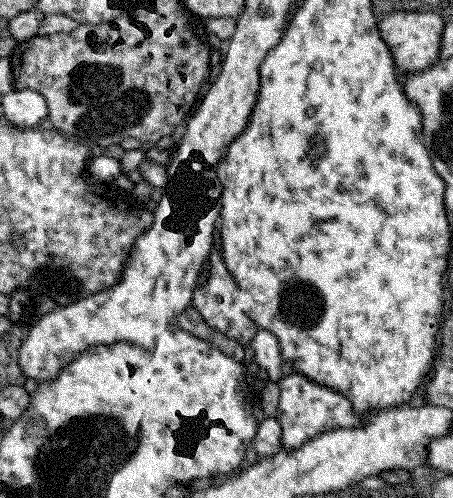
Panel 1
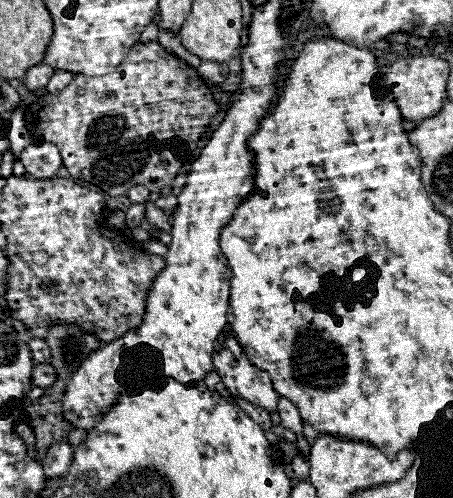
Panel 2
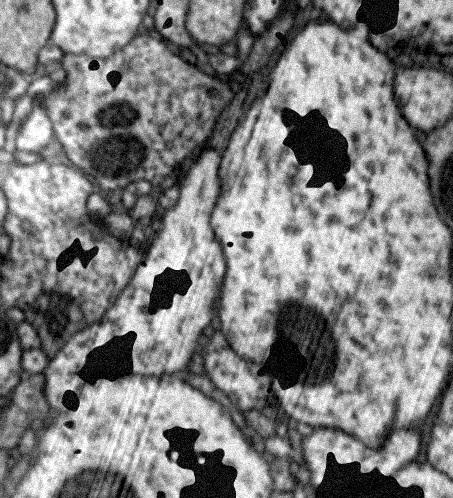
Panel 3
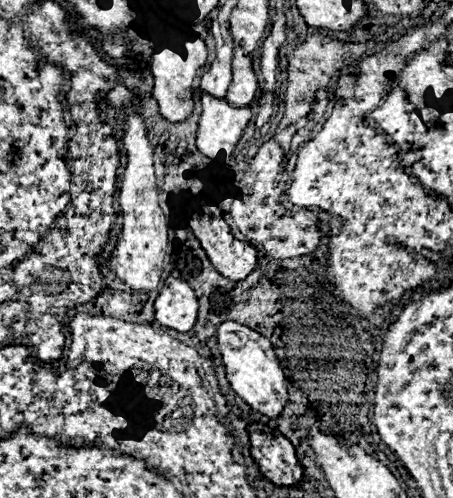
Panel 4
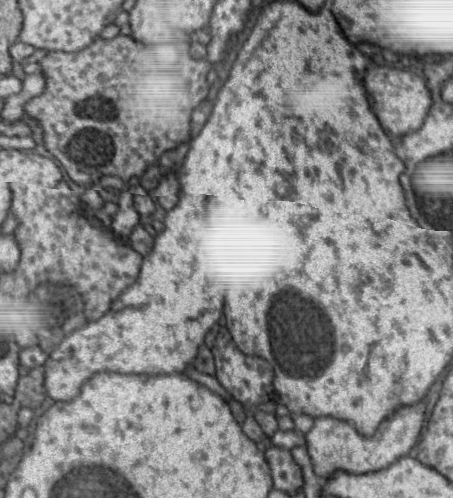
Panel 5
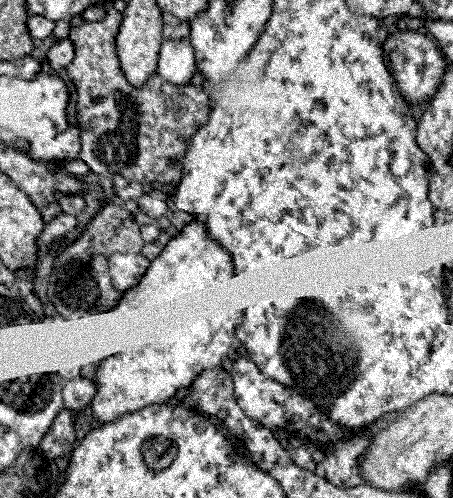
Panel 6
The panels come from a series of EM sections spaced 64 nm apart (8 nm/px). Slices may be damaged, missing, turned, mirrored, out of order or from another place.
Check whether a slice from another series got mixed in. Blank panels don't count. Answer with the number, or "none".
4

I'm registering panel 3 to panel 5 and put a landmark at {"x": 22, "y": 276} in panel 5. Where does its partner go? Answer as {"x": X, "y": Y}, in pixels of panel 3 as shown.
{"x": 27, "y": 280}

